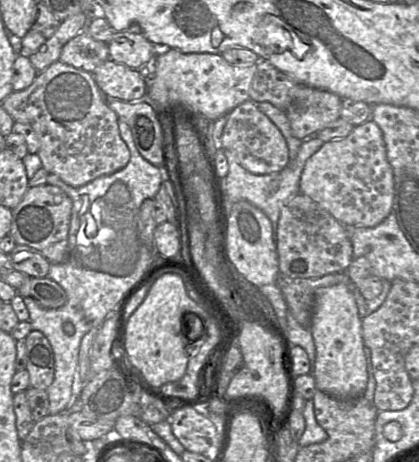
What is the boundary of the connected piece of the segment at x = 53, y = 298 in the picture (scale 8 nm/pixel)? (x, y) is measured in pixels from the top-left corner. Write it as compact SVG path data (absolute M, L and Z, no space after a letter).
M25 276L23 284L18 288L18 294L23 298L34 298L47 309L59 309L67 302L65 290L49 277Z

